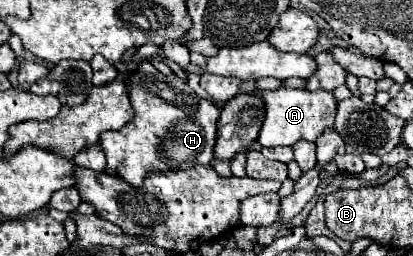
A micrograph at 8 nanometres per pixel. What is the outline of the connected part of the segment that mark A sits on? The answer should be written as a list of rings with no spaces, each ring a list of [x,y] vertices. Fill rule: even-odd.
[[[277,87],[273,91],[255,91],[255,95],[261,97],[265,103],[265,119],[257,137],[261,147],[279,147],[279,145],[291,147],[299,139],[315,141],[325,127],[333,127],[338,101],[332,92],[323,89],[307,91],[307,89]]]

